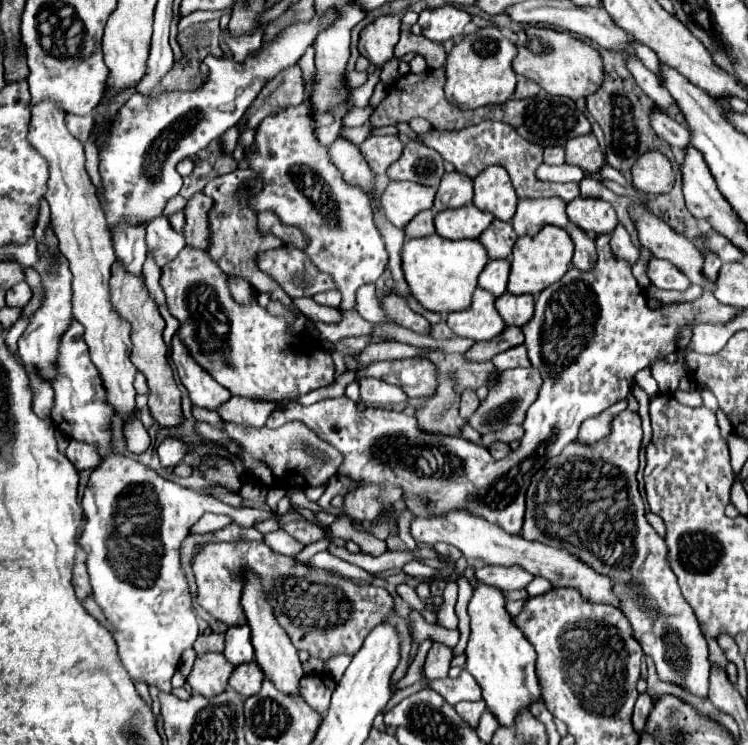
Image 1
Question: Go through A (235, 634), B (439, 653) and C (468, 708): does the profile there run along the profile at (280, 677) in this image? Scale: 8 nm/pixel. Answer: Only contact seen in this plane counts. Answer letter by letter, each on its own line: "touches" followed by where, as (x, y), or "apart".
A: touches (250, 641)
B: apart
C: apart

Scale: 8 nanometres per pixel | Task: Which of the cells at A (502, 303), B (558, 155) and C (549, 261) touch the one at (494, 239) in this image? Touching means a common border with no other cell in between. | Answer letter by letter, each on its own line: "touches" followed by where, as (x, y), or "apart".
A: apart
B: apart
C: touches (512, 248)

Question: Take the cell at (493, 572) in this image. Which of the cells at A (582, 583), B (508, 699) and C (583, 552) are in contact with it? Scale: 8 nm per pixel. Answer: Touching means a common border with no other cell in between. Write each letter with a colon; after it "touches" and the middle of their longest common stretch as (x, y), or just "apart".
A: touches (512, 565)
B: touches (489, 584)
C: apart

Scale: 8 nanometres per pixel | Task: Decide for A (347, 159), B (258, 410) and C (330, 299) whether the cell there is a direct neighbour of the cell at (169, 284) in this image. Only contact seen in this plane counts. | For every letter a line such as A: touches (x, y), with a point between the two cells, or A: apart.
A: apart
B: touches (259, 402)
C: apart

